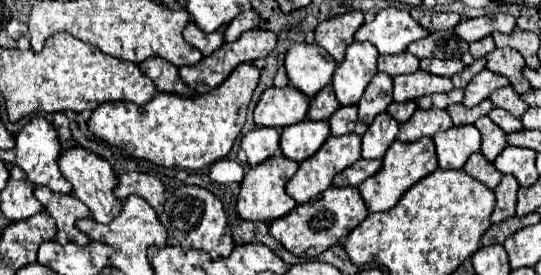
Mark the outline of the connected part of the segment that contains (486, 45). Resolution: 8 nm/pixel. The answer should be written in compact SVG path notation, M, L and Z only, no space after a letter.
M484 37L480 41L474 41L470 43L470 55L474 59L480 59L480 57L486 57L490 51L494 51L496 45L494 45L494 39L492 37Z

